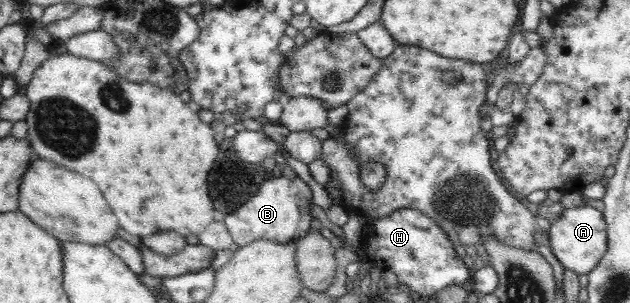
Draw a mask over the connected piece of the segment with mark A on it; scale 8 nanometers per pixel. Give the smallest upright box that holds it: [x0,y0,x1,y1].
[544,205,608,275]

